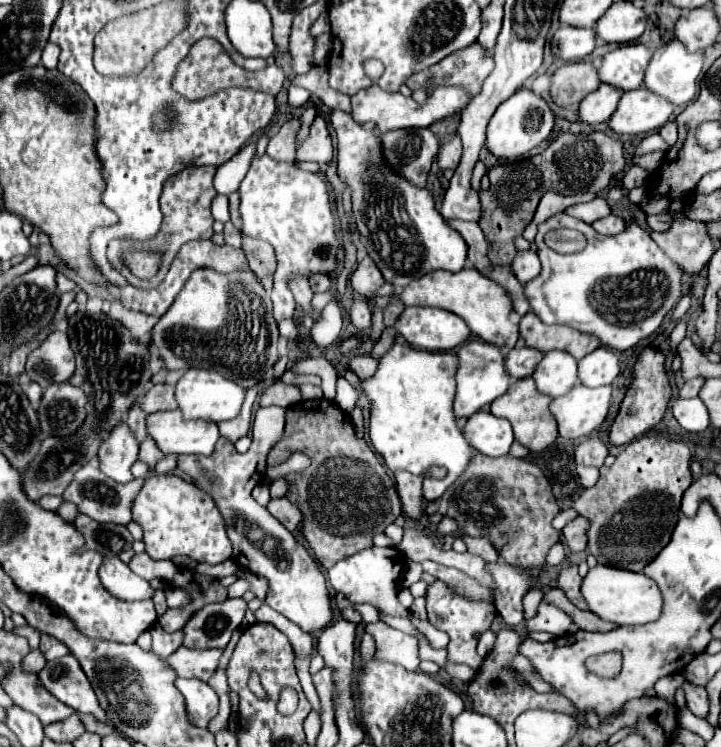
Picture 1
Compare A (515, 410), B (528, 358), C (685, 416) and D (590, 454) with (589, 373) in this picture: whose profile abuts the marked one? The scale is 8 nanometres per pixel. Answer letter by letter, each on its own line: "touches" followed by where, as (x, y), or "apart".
A: apart
B: apart
C: apart
D: apart

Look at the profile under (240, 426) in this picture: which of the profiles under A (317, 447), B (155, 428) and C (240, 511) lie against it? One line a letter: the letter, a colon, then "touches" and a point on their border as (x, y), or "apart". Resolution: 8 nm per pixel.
A: apart
B: touches (218, 429)
C: touches (227, 439)

